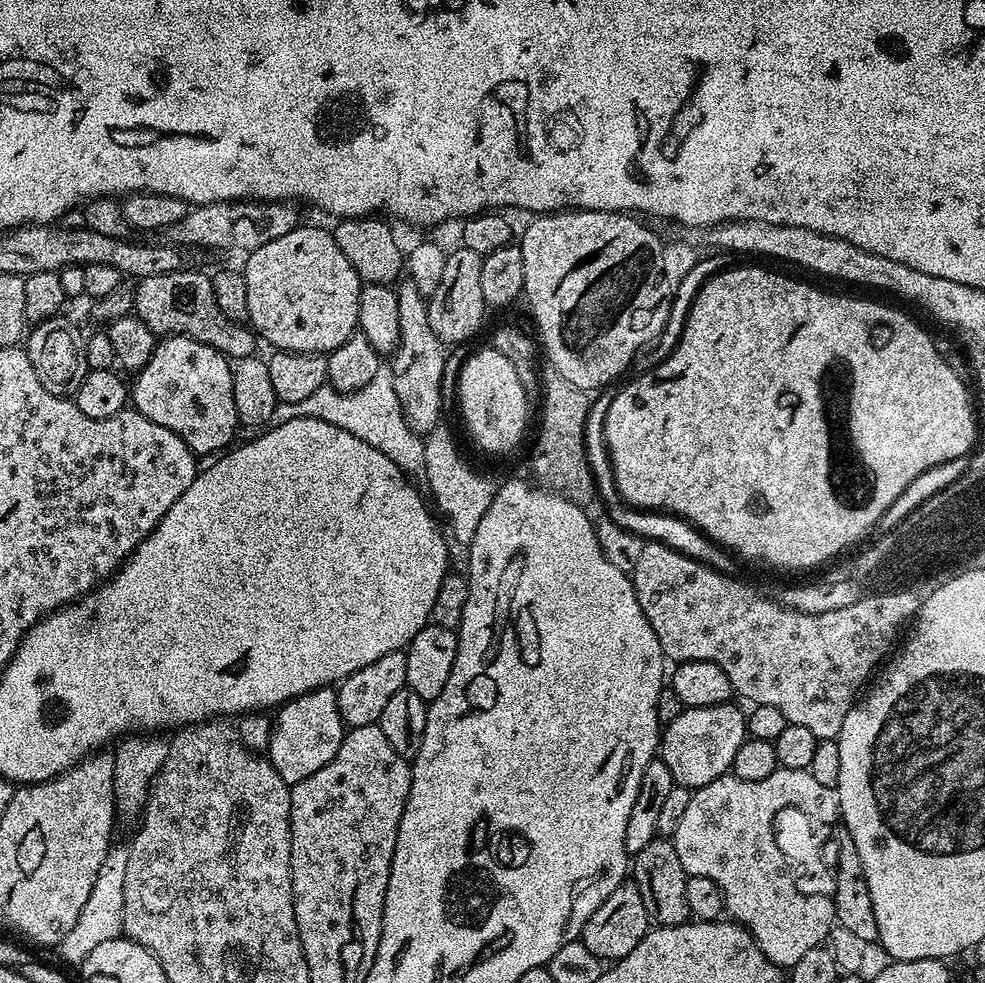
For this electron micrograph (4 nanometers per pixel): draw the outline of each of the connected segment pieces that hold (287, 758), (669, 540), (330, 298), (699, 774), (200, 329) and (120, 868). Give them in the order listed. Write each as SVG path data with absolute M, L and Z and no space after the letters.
M331 687L315 688L313 692L279 705L272 722L266 758L291 786L310 778L310 774L318 774L318 770L338 754L338 746L342 746L345 735L346 725L338 710L335 691Z
M606 394L591 401L586 414L586 430L584 431L585 458L589 464L589 470L596 481L599 489L600 499L604 501L608 513L608 519L614 521L618 526L625 528L635 535L643 537L645 541L657 540L671 548L679 548L682 554L702 562L719 572L728 572L729 553L721 548L716 541L704 535L699 528L689 524L687 520L671 514L665 514L659 510L637 510L620 499L620 493L616 491L614 482L614 470L610 462L610 454L606 446L606 414L610 410L612 396Z
M298 226L290 234L282 234L282 238L274 238L274 242L266 242L266 246L247 253L245 260L248 261L242 264L242 271L246 278L248 320L259 339L273 344L273 349L327 354L342 346L342 342L357 331L362 281L354 266L346 262L346 254L338 250L338 242L334 242L331 231L304 227Z
M735 703L715 704L701 708L685 708L674 722L663 725L658 745L658 759L666 762L673 781L681 788L693 790L714 782L725 775L738 754L738 746L748 736L745 709L735 708Z
M181 270L139 281L134 288L133 309L135 317L140 319L156 338L194 338L218 350L232 362L253 355L257 351L257 333L241 321L231 320L226 318L226 314L222 314L222 309L214 299L214 286L207 271L204 273Z
M113 846L109 848L106 862L102 862L102 870L98 870L94 890L90 890L90 898L86 898L86 906L82 906L82 914L78 914L78 922L74 922L74 930L70 930L70 934L66 934L66 938L62 938L58 945L60 956L66 963L83 965L99 944L121 939L124 931L127 861L127 847Z

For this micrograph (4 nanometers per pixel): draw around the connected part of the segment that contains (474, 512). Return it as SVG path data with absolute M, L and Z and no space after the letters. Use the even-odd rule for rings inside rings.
M441 426L427 433L424 449L426 450L424 480L426 485L428 484L429 490L432 491L431 503L435 507L437 504L441 512L439 515L441 517L444 515L448 519L446 528L451 539L453 541L456 539L460 546L467 546L474 538L478 524L482 522L482 516L486 514L486 510L490 510L490 504L494 502L498 487L497 481L494 482L487 480L484 476L479 476L464 461L464 456L460 453L460 448L456 445L456 440L447 426Z

